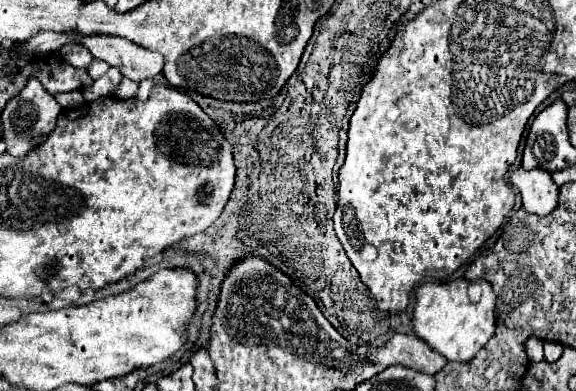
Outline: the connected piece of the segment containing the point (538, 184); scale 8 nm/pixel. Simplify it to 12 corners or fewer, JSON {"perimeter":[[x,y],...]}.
{"perimeter":[[518,169],[510,185],[528,213],[548,215],[558,185],[548,171]]}

